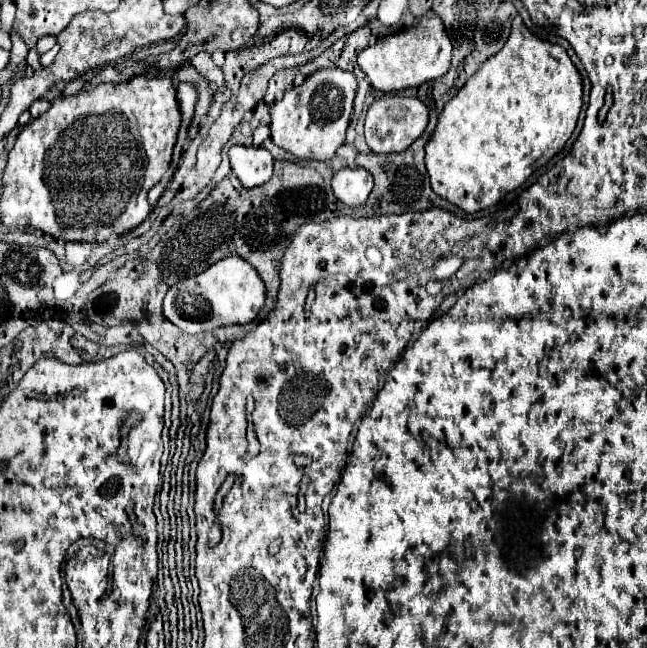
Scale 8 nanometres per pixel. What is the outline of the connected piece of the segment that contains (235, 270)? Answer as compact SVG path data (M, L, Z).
M229 254L223 260L211 264L205 272L183 278L175 286L171 286L163 302L163 312L167 320L183 332L199 334L221 326L249 324L251 320L255 320L263 304L265 284L259 278L257 270L237 254Z

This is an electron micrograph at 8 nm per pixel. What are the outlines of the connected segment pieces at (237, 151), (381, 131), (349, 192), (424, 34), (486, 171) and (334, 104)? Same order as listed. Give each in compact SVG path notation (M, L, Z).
M235 144L229 148L229 160L243 186L261 186L273 174L273 156L261 146Z
M383 96L377 98L365 116L365 140L369 148L377 154L391 154L407 150L415 138L427 126L427 106L419 98L403 98L403 96Z
M341 168L333 174L331 180L335 196L349 204L349 206L361 206L367 202L369 192L373 190L373 178L365 168Z
M425 14L411 28L379 38L373 46L361 50L357 58L361 70L371 78L371 86L375 90L395 92L443 76L451 64L451 40L441 18L437 14Z
M521 16L513 18L511 34L499 54L493 54L451 98L437 118L437 126L425 144L425 166L431 188L459 206L467 214L497 204L507 192L521 186L537 168L545 166L559 154L571 138L583 98L583 78L571 62L565 48L537 38L523 24Z
M323 68L305 78L303 84L287 90L281 100L275 100L271 106L271 138L277 146L285 148L287 152L295 154L297 158L305 160L331 160L337 152L337 148L345 142L345 130L351 120L353 110L353 98L357 92L357 80L353 74L341 70L341 68Z

